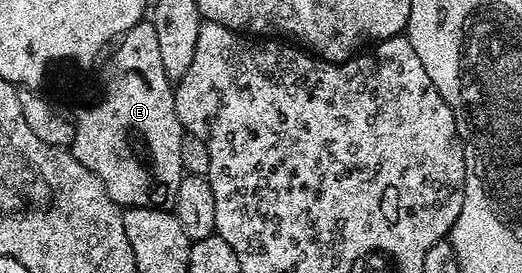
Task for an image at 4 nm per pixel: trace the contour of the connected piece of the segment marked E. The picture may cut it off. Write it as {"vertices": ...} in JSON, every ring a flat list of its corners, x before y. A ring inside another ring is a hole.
{"vertices":[[151,20,139,21,122,34,108,73,112,78,104,89,100,101,89,109,75,114,76,134,70,151,106,187,110,199,121,207,147,207,149,209,168,209,175,206,178,183,186,176,182,167,182,139,185,132,180,128,180,120,174,107,174,85,168,80,166,67,162,67,162,54,158,51,158,35,154,32]]}

